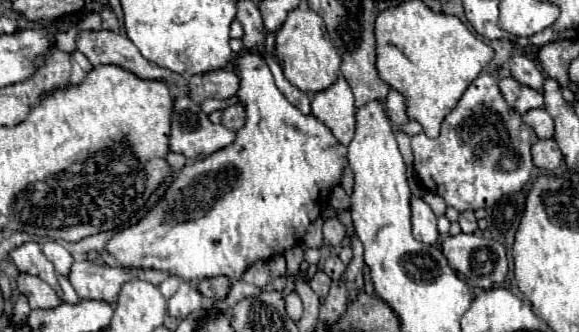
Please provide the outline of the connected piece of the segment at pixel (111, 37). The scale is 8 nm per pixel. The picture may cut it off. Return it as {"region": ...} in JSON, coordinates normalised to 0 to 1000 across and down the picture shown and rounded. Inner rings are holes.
{"region":[[[138,93],[131,111],[131,148],[142,154],[162,202],[187,190],[207,196],[245,238],[283,238],[311,280],[325,280],[325,250],[314,238],[314,226],[252,184],[221,111],[197,93]]]}

